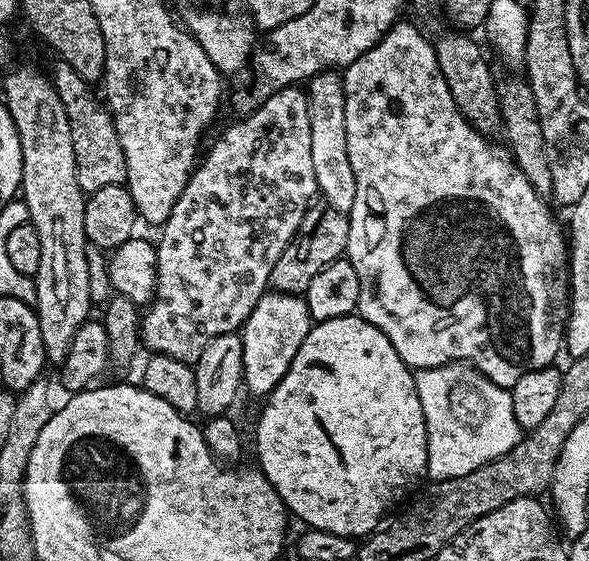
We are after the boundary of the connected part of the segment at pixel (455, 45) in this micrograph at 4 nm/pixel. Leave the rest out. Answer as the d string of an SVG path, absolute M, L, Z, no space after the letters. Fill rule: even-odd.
M456 28L447 29L438 31L436 38L431 39L431 44L438 64L442 68L442 76L450 88L450 96L454 96L454 104L479 134L492 136L492 133L495 130L497 133L502 126L500 105L496 95L497 79L492 78L492 70L488 67L488 62L484 59L479 44L472 39L473 35Z

